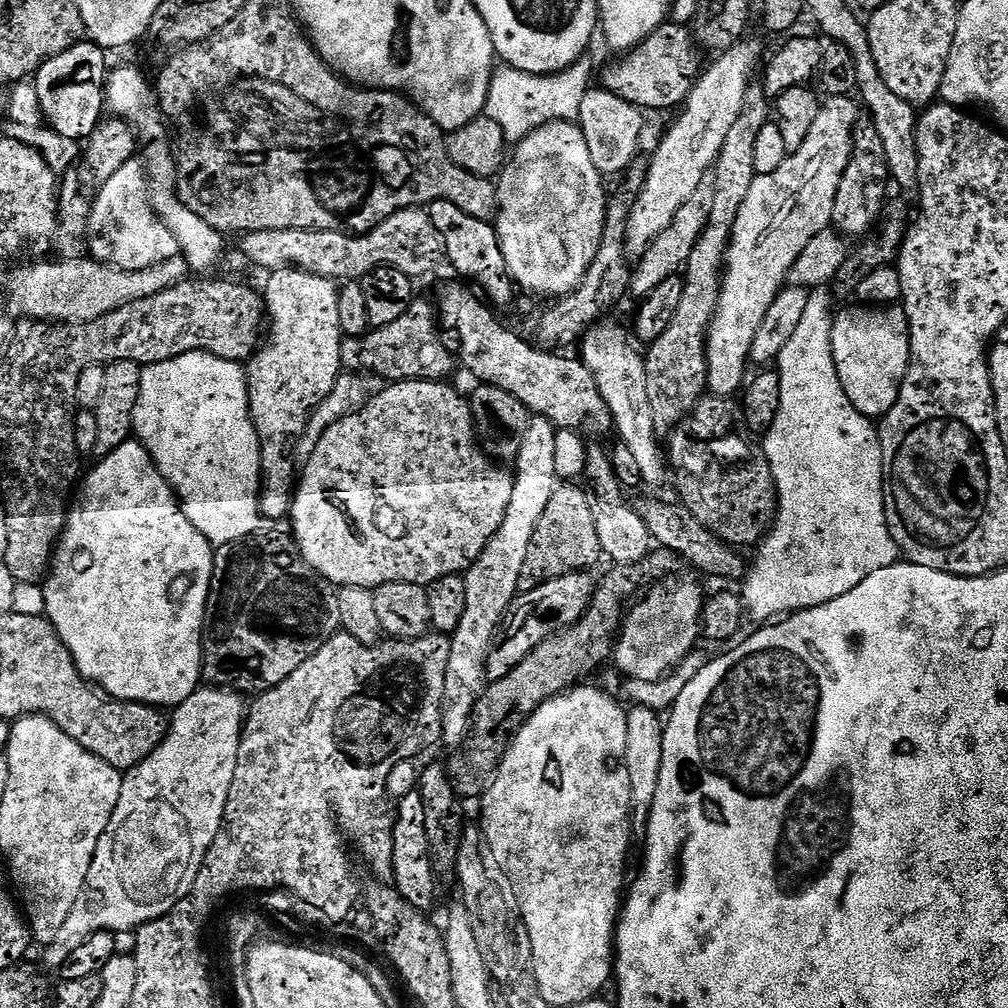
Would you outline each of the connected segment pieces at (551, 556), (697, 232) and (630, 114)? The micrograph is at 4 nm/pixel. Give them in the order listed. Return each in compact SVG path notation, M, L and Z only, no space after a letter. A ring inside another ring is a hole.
M564 482L556 487L554 498L550 498L538 522L538 530L534 530L534 538L530 538L524 576L532 579L533 585L545 584L547 580L569 576L572 572L595 569L595 564L602 560L588 493L578 485L576 482Z
M711 179L703 180L698 186L698 190L694 190L694 194L690 194L690 198L678 210L678 214L674 214L674 222L671 226L662 234L658 234L658 238L654 238L654 242L648 247L646 254L639 257L632 273L630 292L633 297L635 295L638 296L637 298L647 297L657 290L662 282L677 275L688 263L690 250L694 250L706 222L710 222L710 206L714 206L715 189L716 185Z
M593 87L583 98L578 123L582 131L586 134L586 146L590 146L590 154L594 157L594 164L598 170L604 173L605 177L612 178L612 175L623 174L628 171L628 167L633 160L637 159L636 147L640 144L640 135L644 132L645 113L637 108L635 104L626 102L618 98L618 94L604 91L603 87Z

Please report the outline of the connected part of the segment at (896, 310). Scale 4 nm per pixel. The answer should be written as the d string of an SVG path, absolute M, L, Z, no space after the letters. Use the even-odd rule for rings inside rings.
M856 306L845 312L837 311L832 321L832 353L834 366L838 370L838 378L842 382L842 390L846 390L846 398L863 416L883 418L898 402L900 387L908 372L908 363L912 360L910 350L910 334L908 319L900 306Z

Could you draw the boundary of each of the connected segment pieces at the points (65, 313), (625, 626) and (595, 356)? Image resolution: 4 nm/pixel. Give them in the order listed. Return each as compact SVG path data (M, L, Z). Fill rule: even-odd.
M179 255L166 262L158 262L146 270L131 272L122 268L115 268L112 264L103 264L101 260L94 260L88 256L62 260L51 258L45 264L28 264L25 268L16 268L8 276L8 296L12 304L21 313L21 317L30 320L43 320L45 322L63 322L66 324L85 324L102 314L118 310L138 298L150 298L170 286L180 283L189 275L190 265Z
M696 584L656 588L649 596L643 596L627 609L623 617L614 645L614 664L625 672L625 677L659 682L675 672L695 653L692 651L695 650L696 643L702 640L701 620L706 596L705 593L700 593Z
M616 324L605 328L597 327L583 337L584 353L582 359L592 371L598 382L598 388L612 414L614 432L617 432L619 443L625 444L634 453L638 470L642 470L642 481L645 485L656 484L660 480L660 467L665 467L666 456L654 426L654 410L650 408L650 393L646 388L646 366L644 356L632 349L628 336Z

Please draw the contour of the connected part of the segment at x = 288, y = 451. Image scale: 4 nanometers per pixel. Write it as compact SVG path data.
M299 267L278 269L267 278L268 285L262 288L262 295L266 305L268 337L257 348L251 360L247 361L246 375L248 408L252 411L252 421L260 438L260 512L267 521L272 522L289 519L292 497L296 495L298 483L296 456L300 439L314 409L328 397L330 390L334 390L342 375L340 347L345 342L345 335L338 322L340 289L336 280Z

